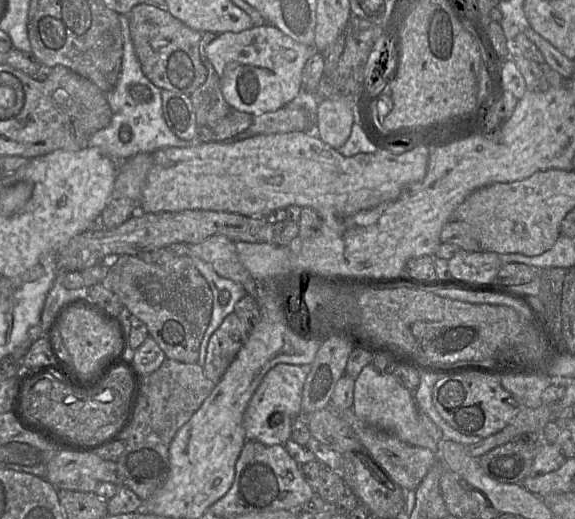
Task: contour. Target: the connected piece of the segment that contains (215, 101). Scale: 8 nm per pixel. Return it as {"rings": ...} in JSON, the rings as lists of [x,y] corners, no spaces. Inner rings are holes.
{"rings":[[[213,32],[201,33],[200,57],[208,74],[204,84],[190,95],[196,114],[197,139],[199,142],[225,141],[245,131],[252,124],[254,116],[233,108],[224,99],[220,87],[220,78],[205,53],[206,46],[217,38],[218,34]]]}

